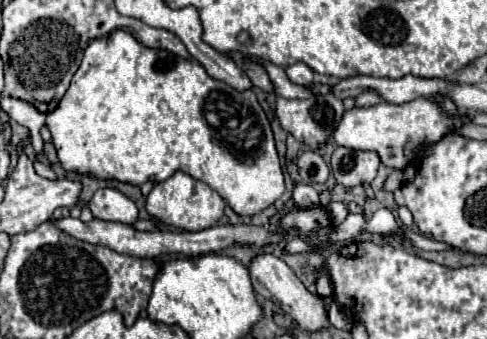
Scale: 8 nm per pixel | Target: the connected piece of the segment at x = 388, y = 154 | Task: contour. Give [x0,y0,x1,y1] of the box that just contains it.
[332,98,462,170]

